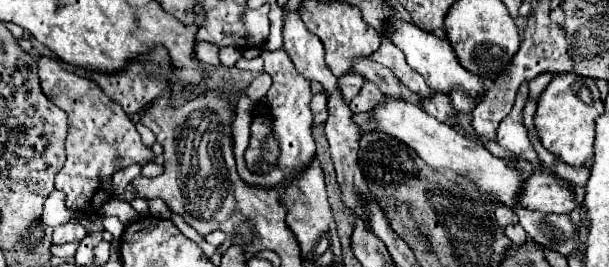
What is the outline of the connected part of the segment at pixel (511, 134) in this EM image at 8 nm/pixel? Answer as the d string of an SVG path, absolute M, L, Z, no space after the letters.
M524 81L524 85L520 85L520 91L516 95L516 103L514 103L510 115L504 117L500 127L498 127L498 143L506 151L516 155L518 159L528 161L534 169L542 169L542 163L540 163L540 159L538 159L538 155L536 155L536 151L534 151L534 147L530 143L528 131L526 131L526 127L522 123L522 109L524 109L524 105L528 101L528 95L530 95L528 83Z

